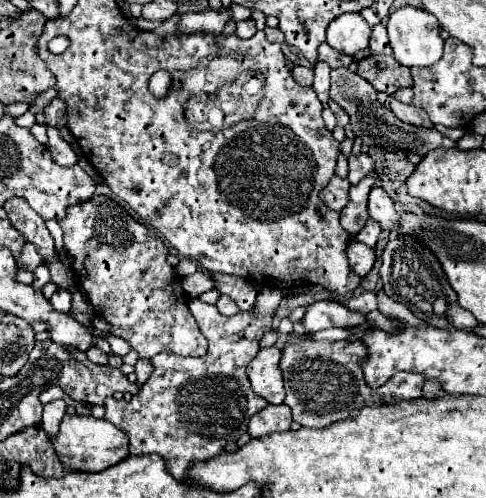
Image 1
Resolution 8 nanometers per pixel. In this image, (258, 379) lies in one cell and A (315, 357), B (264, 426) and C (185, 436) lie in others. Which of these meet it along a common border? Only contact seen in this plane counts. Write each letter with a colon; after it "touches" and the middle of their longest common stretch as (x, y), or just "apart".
A: touches (282, 376)
B: touches (275, 404)
C: touches (250, 381)

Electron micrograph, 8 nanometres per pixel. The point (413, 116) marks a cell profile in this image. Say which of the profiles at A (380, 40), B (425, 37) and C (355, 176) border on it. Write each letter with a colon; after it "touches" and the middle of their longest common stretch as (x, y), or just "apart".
A: apart
B: apart
C: apart

